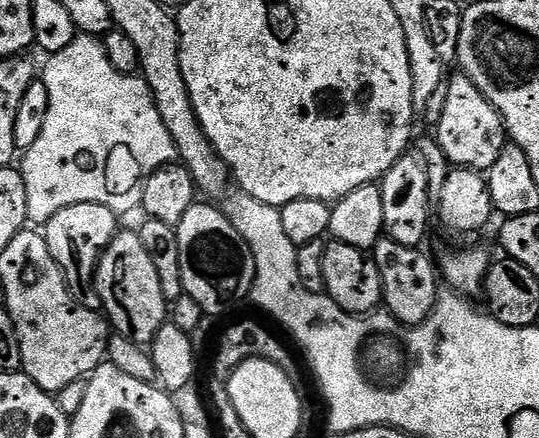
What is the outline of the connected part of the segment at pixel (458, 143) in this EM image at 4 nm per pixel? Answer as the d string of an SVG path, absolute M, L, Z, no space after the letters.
M462 71L456 72L456 77L446 82L442 97L437 140L448 162L460 169L490 171L493 163L497 163L497 155L501 155L503 146L509 141L502 117Z

